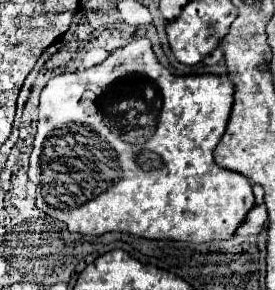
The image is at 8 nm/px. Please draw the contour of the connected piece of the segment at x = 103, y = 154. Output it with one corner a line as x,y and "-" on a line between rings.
147,38
133,40
125,48
115,50
99,66
51,78
41,92
37,136
35,136
35,146
31,152
31,166
29,166
29,180
37,186
37,208
43,210
47,216
65,222
69,232
79,232
79,234
101,236
105,232
127,232
127,234
135,234
151,240
185,240
193,244
229,240
243,224
247,212
255,206
251,182
239,172
231,172
227,168
217,166
213,160
213,150
221,140
221,134
227,126
227,118
233,106
233,92
235,88
231,80
225,82
213,74
173,76
165,66
159,64
159,60
151,50
151,42

